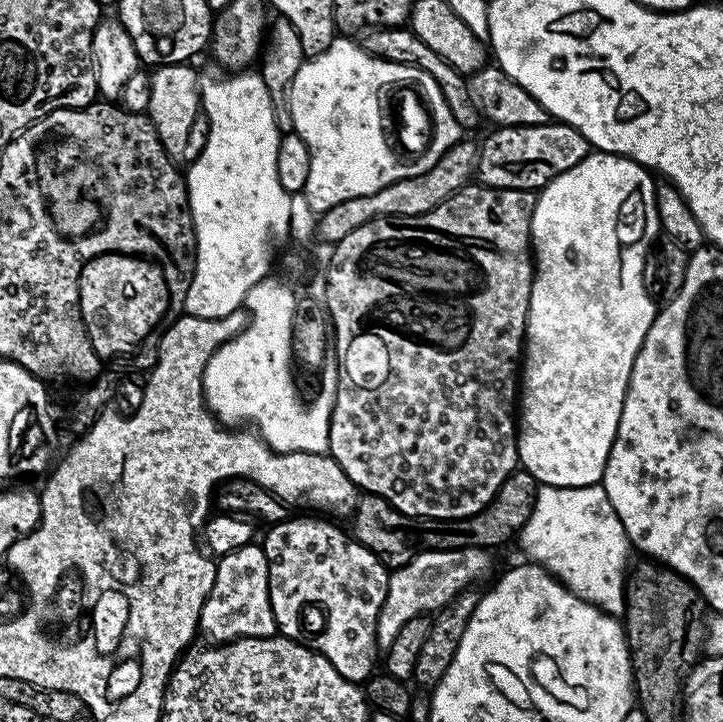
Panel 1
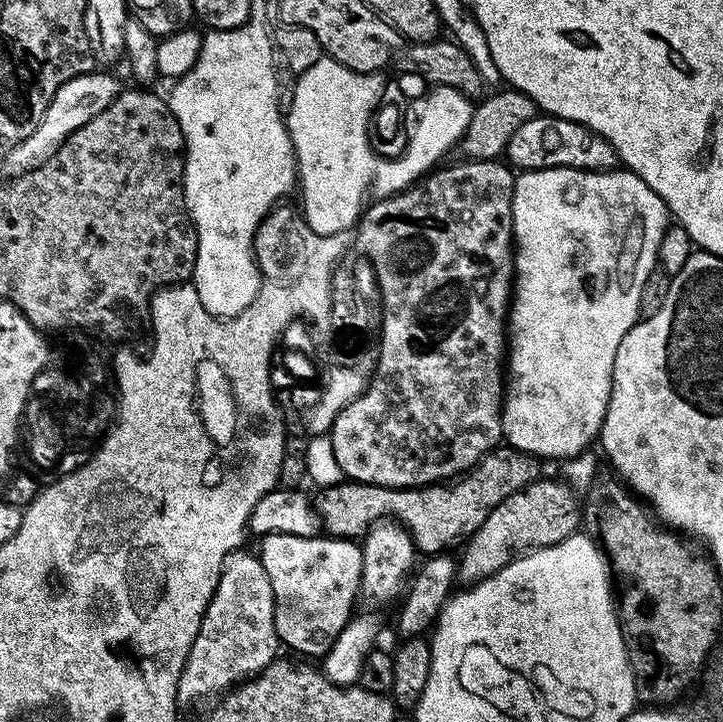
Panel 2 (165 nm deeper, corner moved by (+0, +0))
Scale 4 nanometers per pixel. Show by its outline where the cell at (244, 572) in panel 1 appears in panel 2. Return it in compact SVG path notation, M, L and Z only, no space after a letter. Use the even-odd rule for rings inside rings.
M248 550L226 554L218 586L212 591L202 626L184 660L176 691L177 701L184 705L203 696L219 697L237 684L257 676L277 659L279 652L276 651L281 651L282 645L274 626L275 609L270 578L266 578L259 555L252 553L251 556Z

